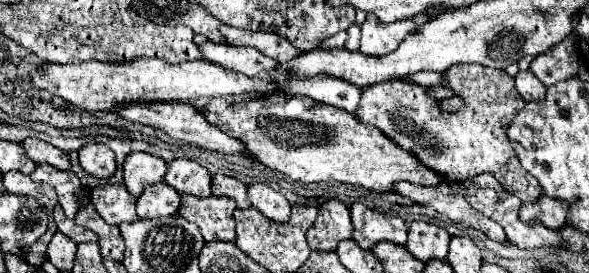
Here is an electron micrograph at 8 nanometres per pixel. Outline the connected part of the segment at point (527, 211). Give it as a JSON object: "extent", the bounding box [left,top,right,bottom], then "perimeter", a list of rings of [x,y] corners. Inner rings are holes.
{"extent":[519,194,569,230],"perimeter":[[[541,194],[539,200],[521,204],[519,216],[523,218],[523,222],[539,220],[539,222],[543,222],[543,226],[547,226],[551,230],[559,230],[561,226],[565,226],[567,210],[569,210],[567,202],[555,200],[555,198],[549,198],[545,194]]]}

